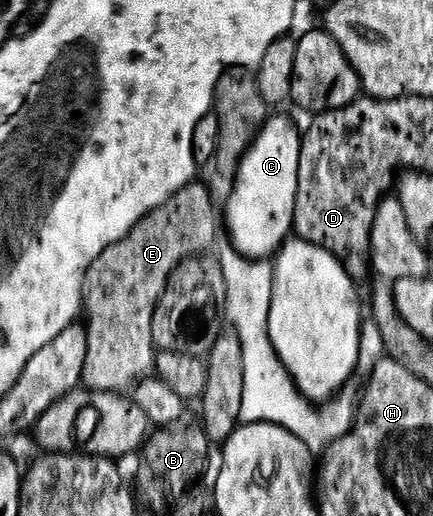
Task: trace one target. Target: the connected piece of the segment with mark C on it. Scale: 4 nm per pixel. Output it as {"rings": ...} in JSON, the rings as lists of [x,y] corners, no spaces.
{"rings":[[[272,116],[241,157],[240,167],[231,183],[232,191],[228,194],[228,207],[223,208],[222,218],[228,221],[231,245],[244,258],[271,259],[293,233],[301,141],[301,127],[296,127],[288,118]]]}

